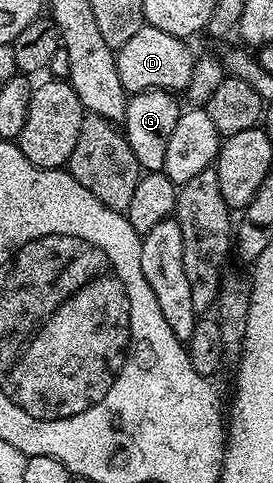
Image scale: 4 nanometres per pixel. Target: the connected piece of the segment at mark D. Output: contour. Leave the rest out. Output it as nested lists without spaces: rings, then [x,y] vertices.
[[[144,25],[138,30],[133,39],[122,44],[122,48],[116,51],[116,63],[118,64],[118,80],[122,80],[122,88],[128,95],[141,94],[147,90],[167,90],[169,92],[187,91],[190,84],[190,74],[194,72],[196,58],[189,43],[181,38],[170,36],[161,29],[150,25]]]

